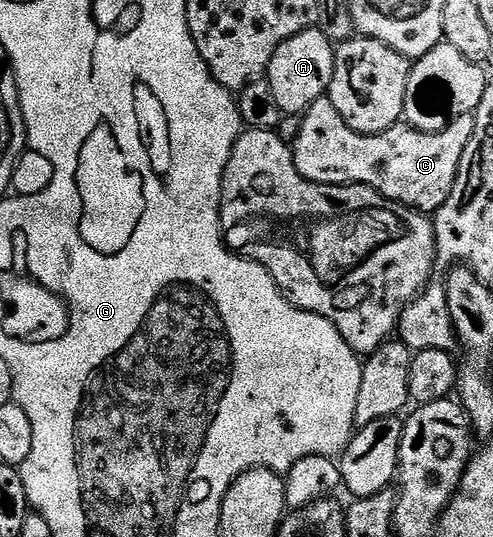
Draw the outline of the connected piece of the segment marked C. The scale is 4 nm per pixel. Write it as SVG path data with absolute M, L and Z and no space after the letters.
M325 98L314 102L302 113L299 121L300 133L292 148L292 157L302 174L315 184L364 184L375 192L381 192L385 200L415 208L417 212L434 214L450 198L450 190L456 181L456 175L462 162L462 154L476 129L475 115L454 118L444 132L423 132L413 128L407 122L401 122L384 132L355 132L334 110L331 100Z

